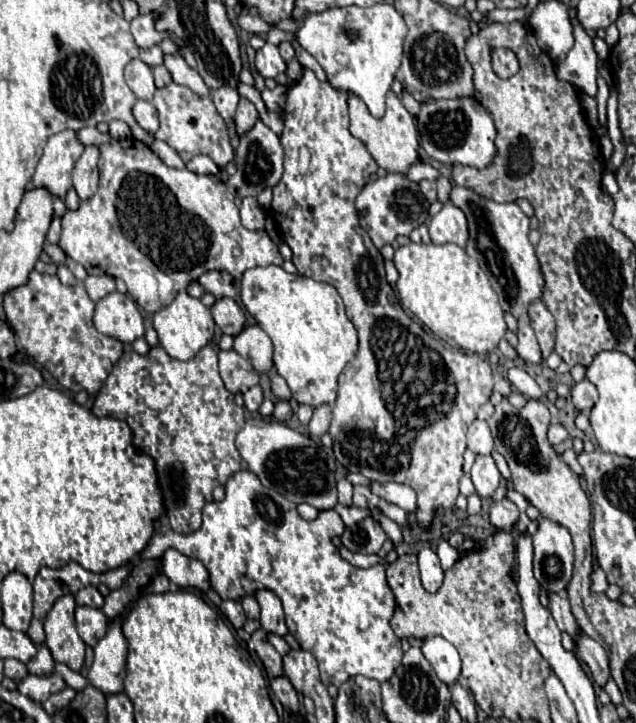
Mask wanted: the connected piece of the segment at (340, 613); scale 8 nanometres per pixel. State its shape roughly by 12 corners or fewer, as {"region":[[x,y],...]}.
{"region":[[250,470],[204,506],[196,558],[222,600],[268,588],[326,686],[402,660],[386,566],[356,568]]}

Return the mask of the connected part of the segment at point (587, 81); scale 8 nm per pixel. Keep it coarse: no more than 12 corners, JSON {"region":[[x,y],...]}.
{"region":[[570,8],[574,46],[556,76],[596,96],[598,58]]}

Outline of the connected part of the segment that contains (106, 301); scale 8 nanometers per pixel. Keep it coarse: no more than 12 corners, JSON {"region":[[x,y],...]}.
{"region":[[128,294],[96,302],[98,332],[132,344],[144,320]]}

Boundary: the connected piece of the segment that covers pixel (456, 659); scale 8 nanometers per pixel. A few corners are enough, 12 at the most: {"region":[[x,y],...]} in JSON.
{"region":[[442,636],[422,642],[436,676],[452,686],[460,676],[458,650]]}

